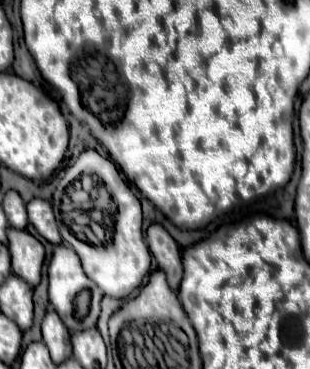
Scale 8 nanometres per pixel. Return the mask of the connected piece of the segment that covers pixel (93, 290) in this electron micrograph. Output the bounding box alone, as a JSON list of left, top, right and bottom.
[49,243,103,331]

